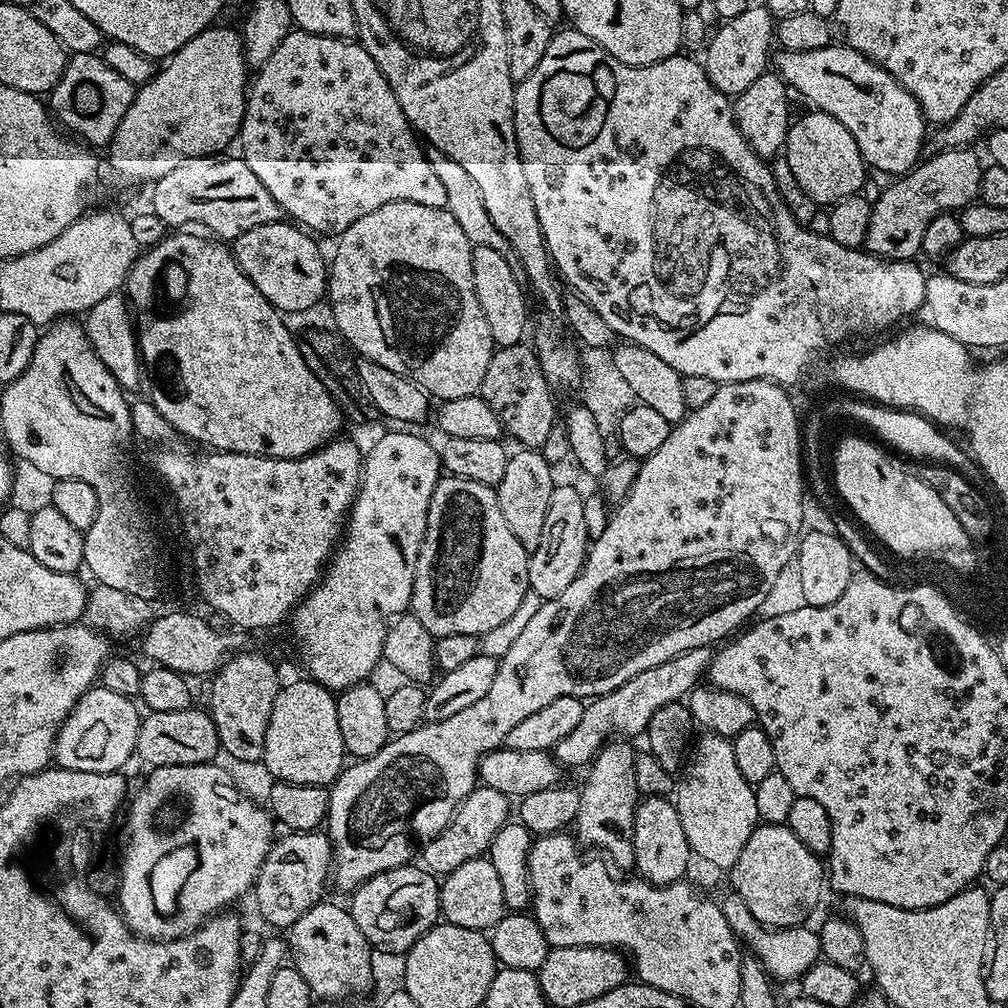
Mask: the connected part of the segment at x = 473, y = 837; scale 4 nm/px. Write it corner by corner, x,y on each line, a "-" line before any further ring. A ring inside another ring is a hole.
483,786
475,788
475,790
457,806
456,813
452,815
452,821
442,830
442,834
438,834
430,843
423,845
423,867
437,877
443,878
447,876
448,873
458,870
458,866
462,866
462,862
481,859
481,857
487,853
490,842
494,842
494,834
498,834
498,830
503,824
509,823
508,804
510,804
509,797
502,795
498,790
485,788

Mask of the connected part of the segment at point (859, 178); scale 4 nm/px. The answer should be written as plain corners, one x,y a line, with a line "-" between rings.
808,110
801,120
793,119
788,129
786,157
796,184
812,200
831,206
847,196
857,195
864,184
866,165
858,150
858,142
830,114

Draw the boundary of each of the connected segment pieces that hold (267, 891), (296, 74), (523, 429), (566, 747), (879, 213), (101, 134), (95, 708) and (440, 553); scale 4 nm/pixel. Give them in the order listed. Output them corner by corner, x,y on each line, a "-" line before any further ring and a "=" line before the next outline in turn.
317,830
315,832
294,832
289,831
288,836
284,836
273,843
272,848
266,854
266,858
262,862
260,867
260,873
256,876
256,882
254,885
254,897
256,896
256,908
260,911
260,916
268,924
273,924
276,928
284,928
283,930
291,929
291,926
294,922
298,922
298,918
302,918
302,914
306,914
306,910
310,910
316,904
321,903
322,897
320,896
324,892
324,883
327,885
330,880
330,873
332,871
332,843
328,841
327,831
=
299,30
289,32
282,46
255,73
238,137
246,166
270,190
270,198
278,202
281,213
313,233
333,234
345,232
358,218
390,202
405,200
418,202
418,206
448,207
442,181
434,175
427,151
420,149
419,143
394,90
363,44
=
521,342
514,346
505,348
497,347
490,358
490,366
486,366
486,378
482,378
482,386
478,395
498,414
501,429
508,432
517,440
517,445
523,446
528,450
540,450
545,446
544,443
552,436
552,427
558,424
558,412
556,416
556,400
552,397
554,392
553,385
548,383
546,374
542,374
540,359
533,345
528,342
=
711,647
686,650
678,654
678,658
670,658
670,662
662,662
662,666
654,666
651,670
642,670
642,674
634,674
630,682
622,682
622,686
614,691
589,699
585,703
578,726
574,726
574,730
570,730
570,734
566,734
566,738
556,744
556,763
565,769
583,769
591,765
593,758
613,738
632,738
628,736
636,736
639,732
640,735
647,733
650,718
654,718
654,714
658,714
662,706
681,703
705,679
708,663
712,661
713,655
=
946,148
935,154
928,161
917,163
911,172
893,179
892,185
880,197
875,197
864,239
864,248
873,256
884,260
912,260
915,252
921,251
922,234
926,234
926,226
934,218
964,208
979,197
982,163
972,150
=
73,52
67,57
62,78
50,93
50,112
61,125
64,123
69,128
67,131
73,137
79,138
85,145
108,146
112,143
112,135
118,130
118,122
122,122
122,114
130,110
130,102
135,97
136,88
126,82
118,70
110,70
103,55
=
93,686
84,693
83,698
76,703
74,710
66,718
56,736
54,760
59,767
70,770
86,770
87,772
114,772
123,769
128,759
133,759
136,751
136,739
140,729
141,713
136,713
136,708
129,697
114,694
114,690
106,690
103,686
=
445,475
437,482
430,498
426,534
414,574
411,615
416,616
434,638
446,634
470,634
483,638
490,630
494,630
494,626
506,622
506,618
518,610
522,598
529,592
529,555
522,542
514,538
510,526
506,526
495,487

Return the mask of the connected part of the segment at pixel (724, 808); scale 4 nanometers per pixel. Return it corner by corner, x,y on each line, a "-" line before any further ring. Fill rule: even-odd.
711,734
701,737
701,740
699,737
695,741
690,759
685,763
682,775
675,785
674,803
678,818
682,818
686,842
693,853
716,868
732,870
742,854
742,846
750,842
750,834
754,834
754,830
761,823
756,789
738,771
734,746
729,737

